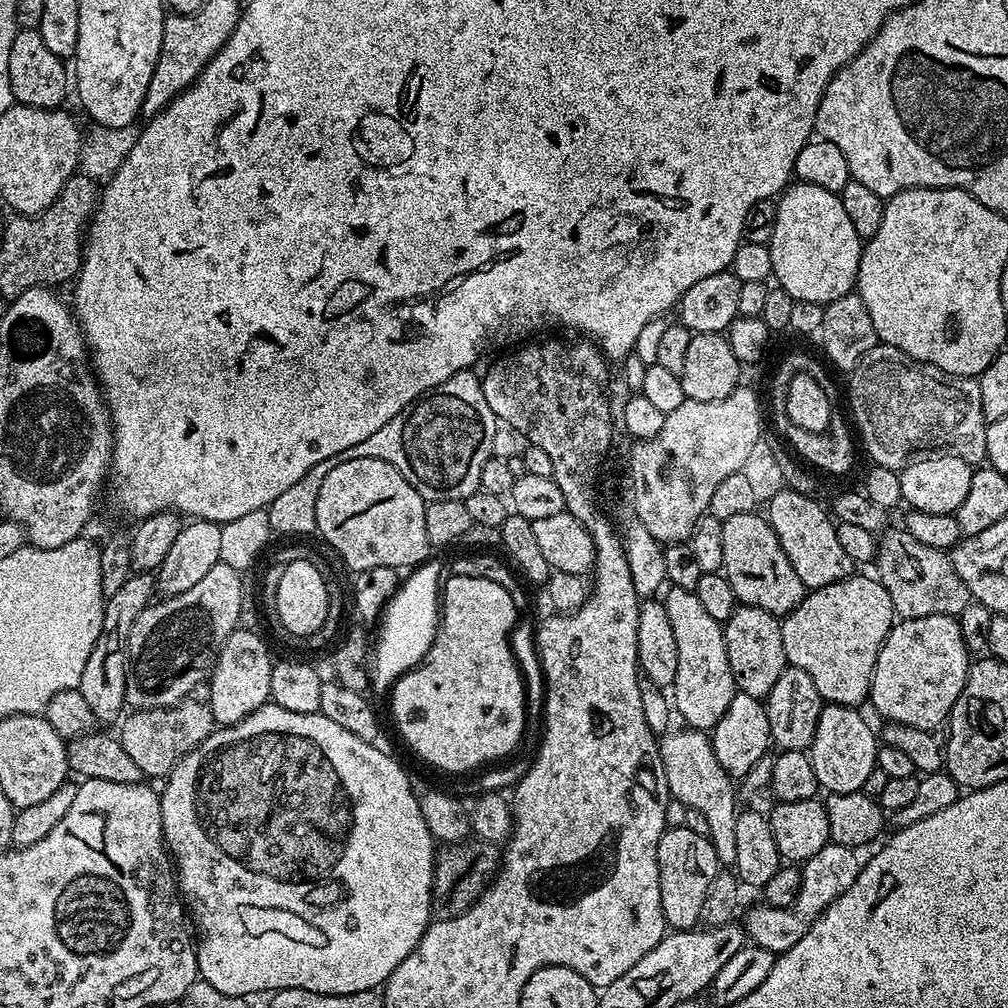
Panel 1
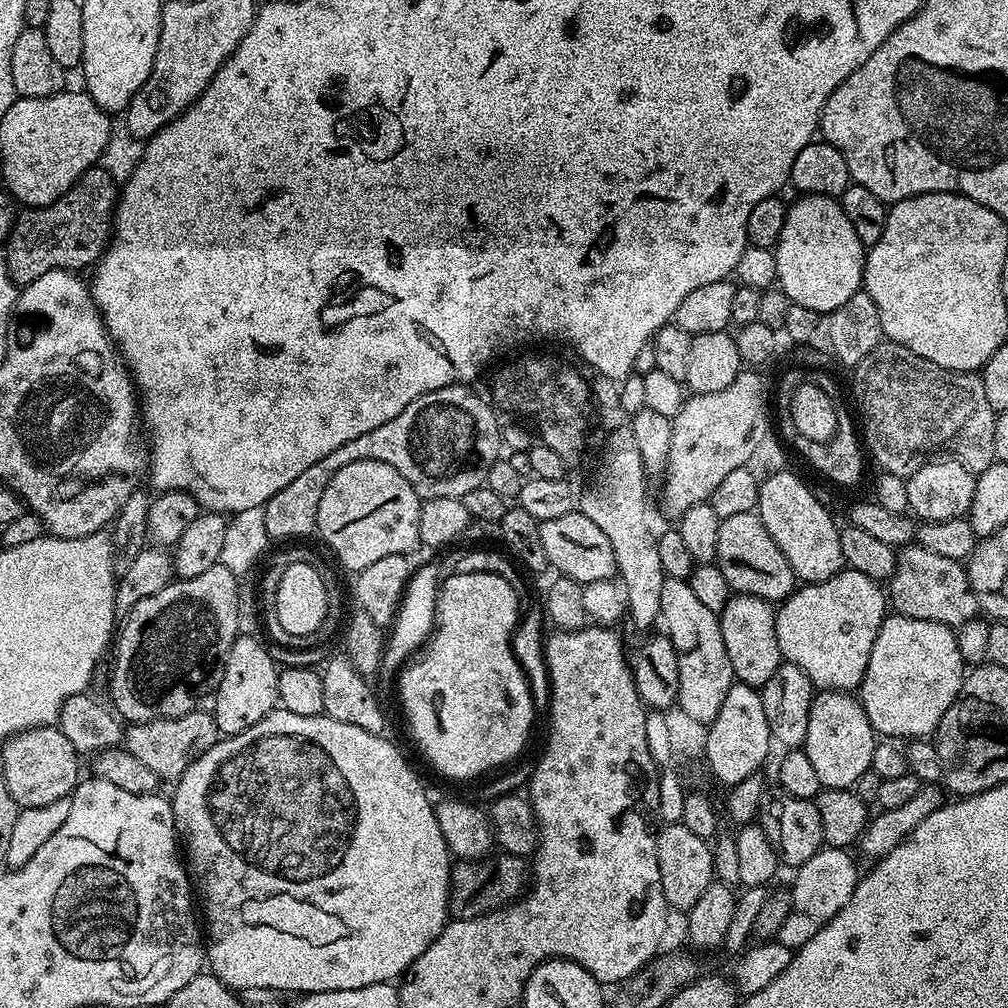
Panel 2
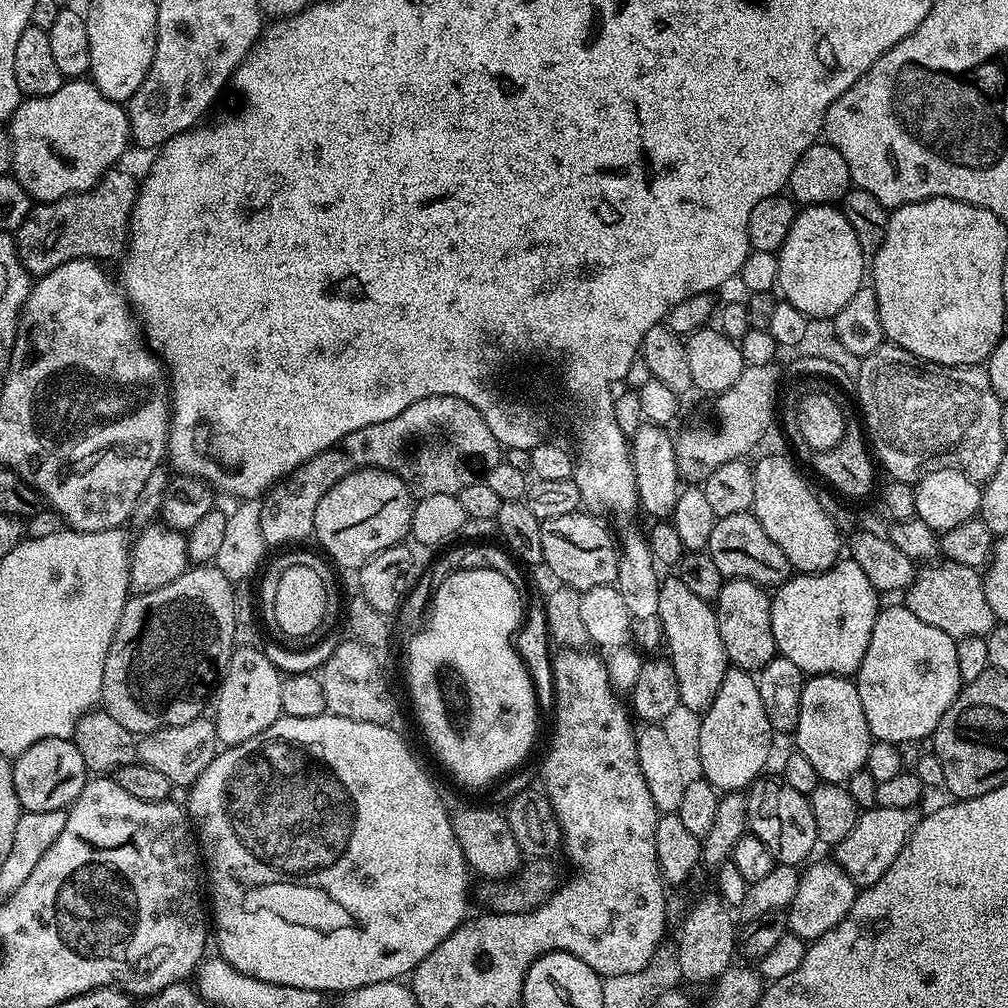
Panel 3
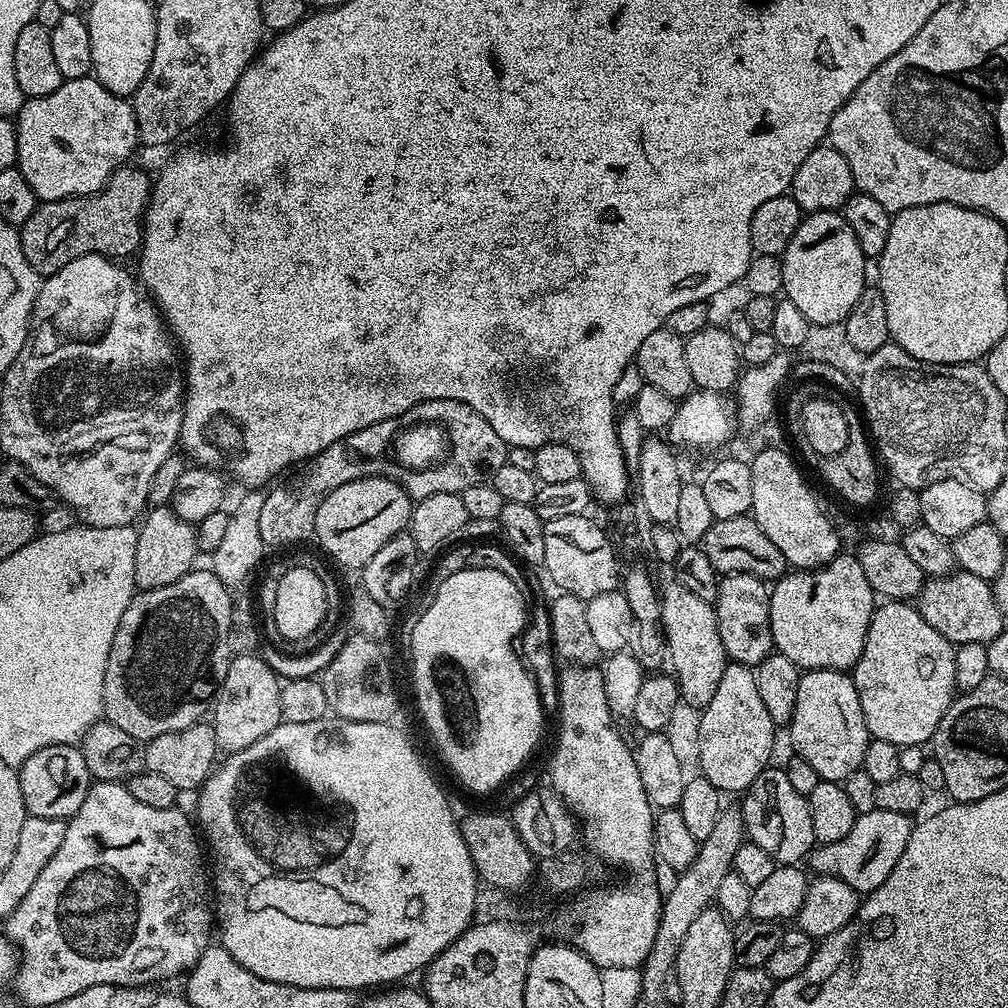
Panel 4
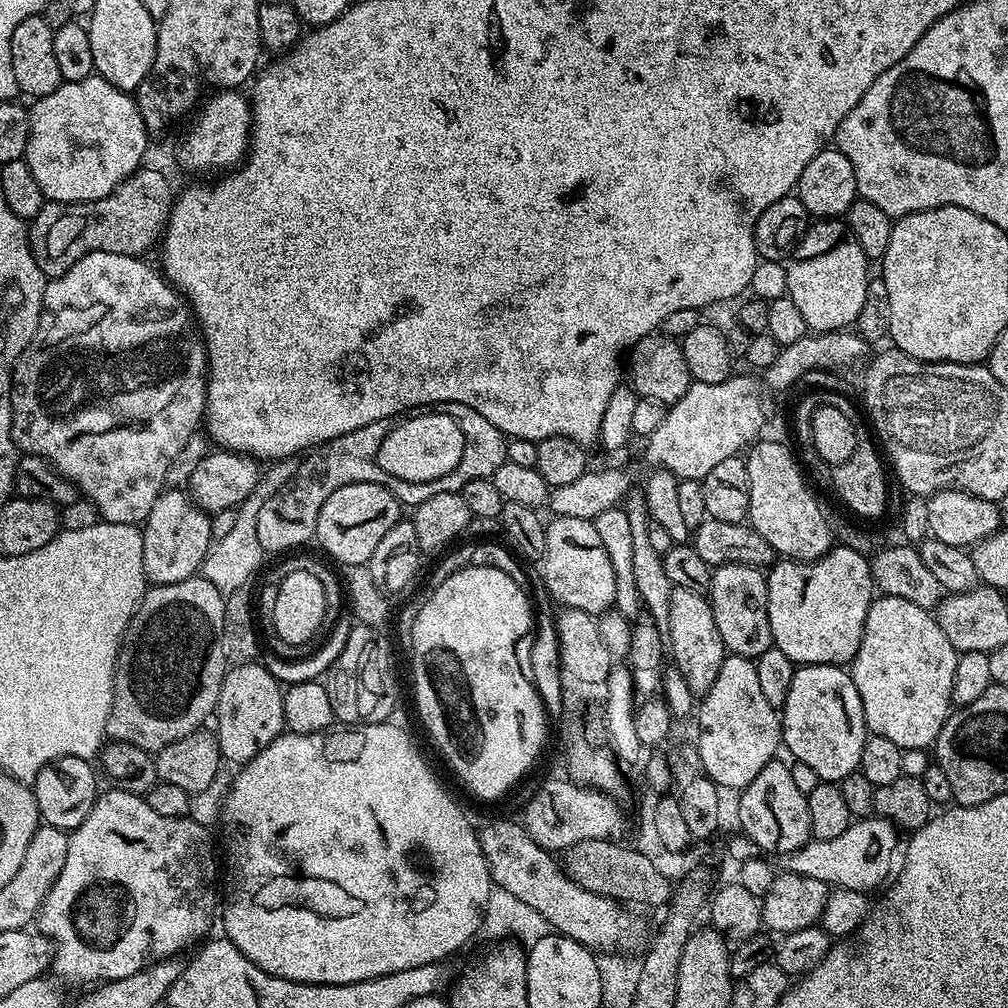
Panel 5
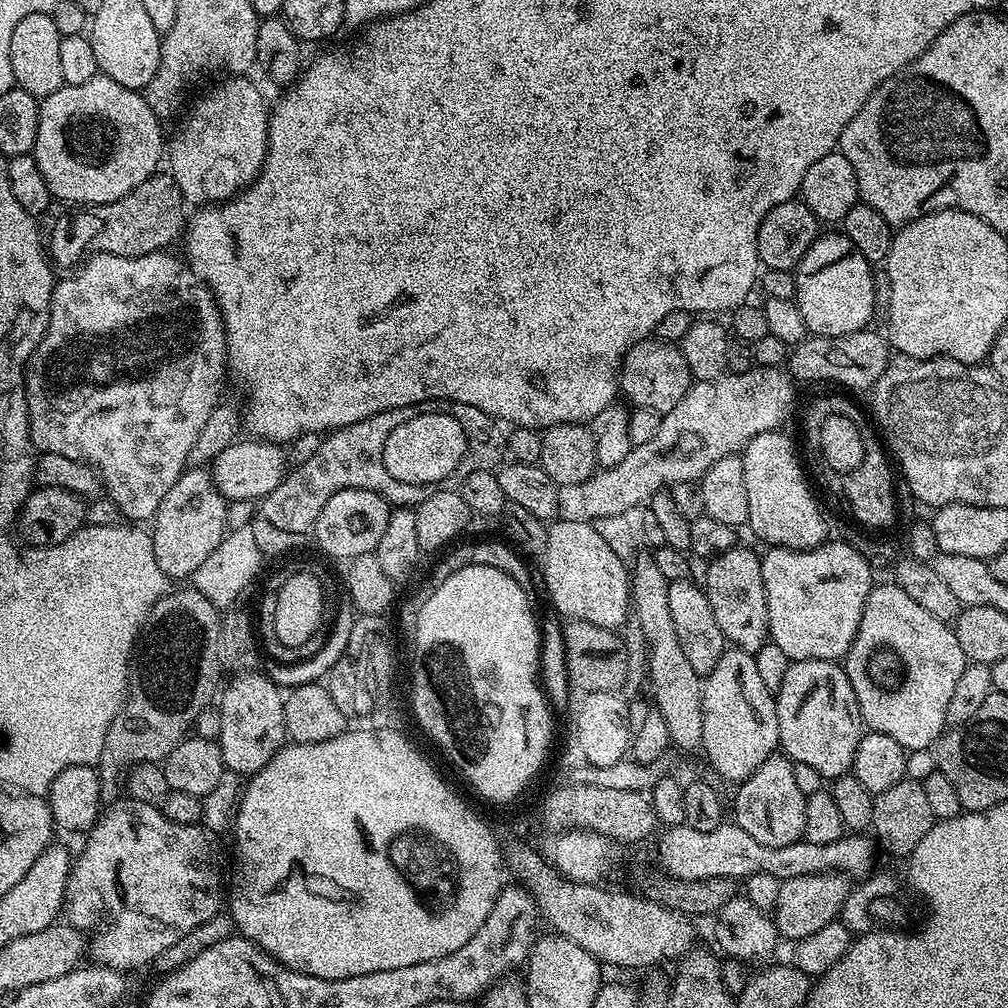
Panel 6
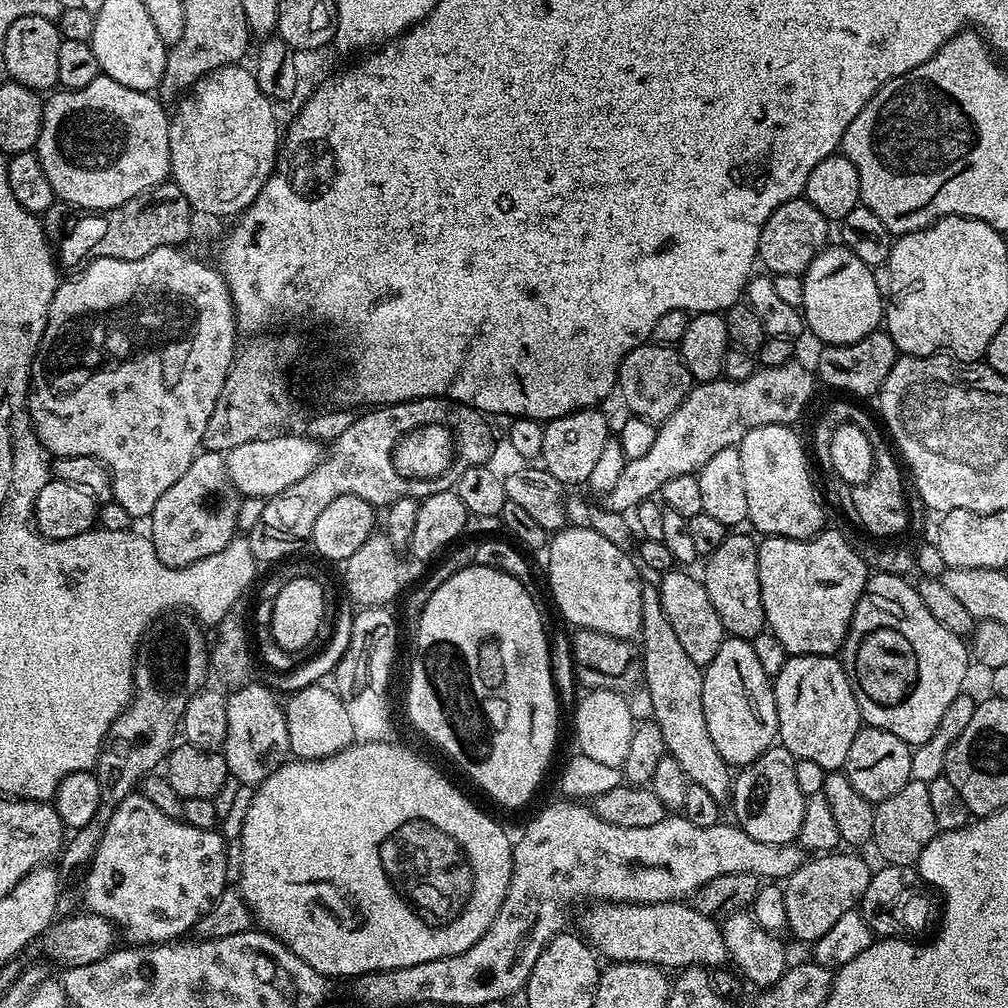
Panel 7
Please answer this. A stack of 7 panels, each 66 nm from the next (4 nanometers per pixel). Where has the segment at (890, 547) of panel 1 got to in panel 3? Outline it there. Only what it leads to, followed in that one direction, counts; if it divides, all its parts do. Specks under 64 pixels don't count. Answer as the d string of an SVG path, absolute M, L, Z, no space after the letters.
M949 560L932 564L928 562L924 568L915 573L911 584L902 596L903 607L922 618L922 622L950 634L956 640L967 636L987 636L990 629L996 627L998 621L994 610L990 610L990 602L986 602L986 590L981 573L975 568L967 568Z

